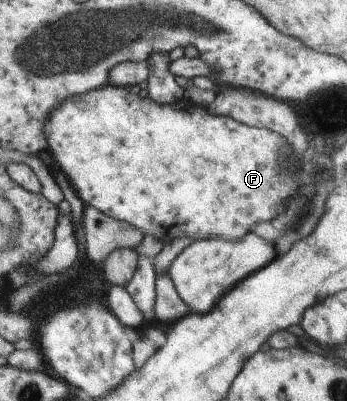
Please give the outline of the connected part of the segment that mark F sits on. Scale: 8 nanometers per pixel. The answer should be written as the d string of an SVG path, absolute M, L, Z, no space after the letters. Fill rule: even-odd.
M115 85L95 89L95 93L87 93L87 97L71 97L60 108L55 108L50 115L50 120L46 121L46 138L47 149L51 151L52 157L55 157L53 161L61 165L60 169L63 169L69 177L69 185L87 206L96 207L115 219L130 223L145 235L153 236L164 243L183 238L191 238L195 241L210 240L215 237L223 237L227 241L241 241L255 225L273 221L279 215L279 207L283 207L285 201L289 201L304 186L315 184L324 171L324 167L317 165L311 173L304 174L303 159L293 163L293 153L289 153L293 149L287 145L287 138L279 133L273 133L273 130L250 126L224 115L219 115L219 117L211 115L208 107L197 106L185 97L179 98L175 105L165 107L165 105L155 103L153 99L143 99L131 93L126 87L115 87Z

